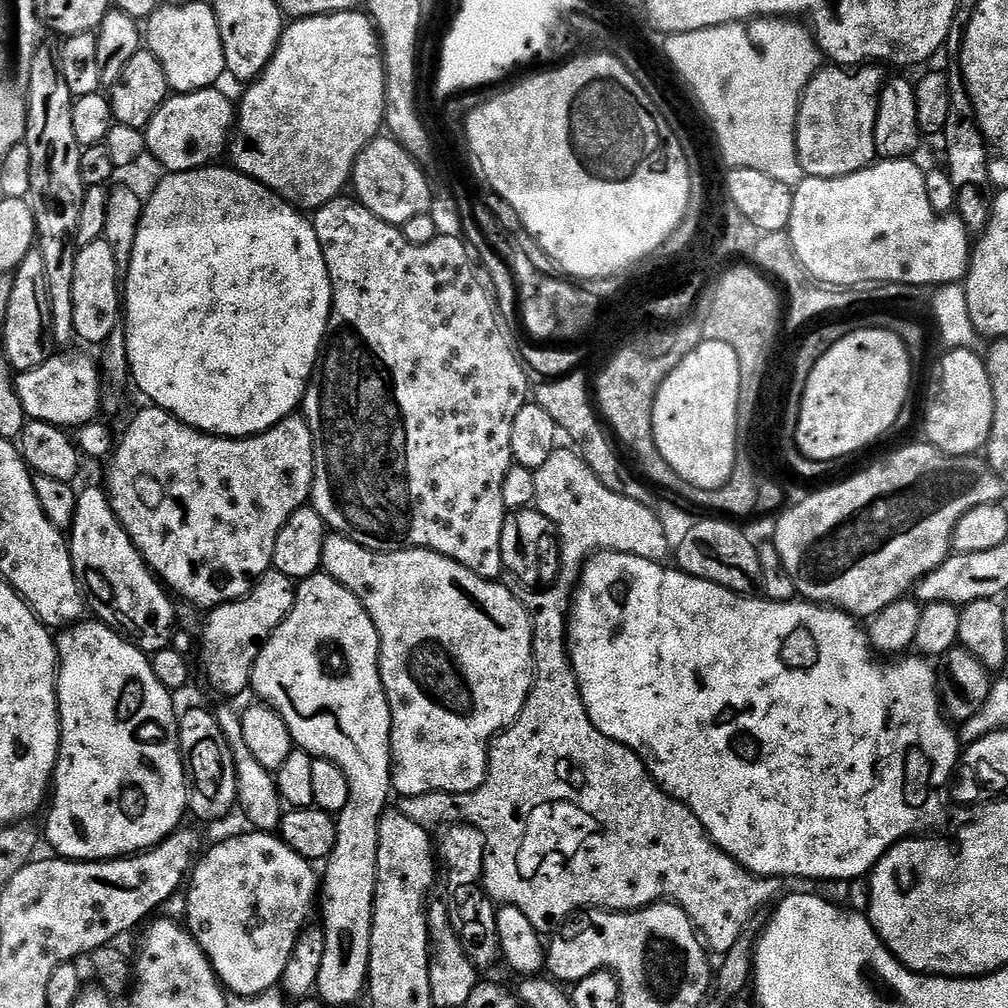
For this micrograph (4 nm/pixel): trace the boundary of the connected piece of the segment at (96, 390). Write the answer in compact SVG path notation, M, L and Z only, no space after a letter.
M49 355L42 366L19 373L15 377L14 387L29 421L41 420L65 430L76 430L95 421L96 411L102 405L100 369L97 361L88 356Z

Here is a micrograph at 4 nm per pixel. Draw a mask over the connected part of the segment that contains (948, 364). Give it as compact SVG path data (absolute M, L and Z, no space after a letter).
M971 348L945 351L940 364L940 389L924 416L927 443L951 456L974 456L987 445L994 426L994 390L983 355Z

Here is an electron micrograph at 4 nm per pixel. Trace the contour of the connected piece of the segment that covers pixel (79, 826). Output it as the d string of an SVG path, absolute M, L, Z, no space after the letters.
M81 622L79 624L73 625L71 628L65 628L59 633L58 639L56 640L56 650L58 653L58 671L56 674L56 701L60 704L60 756L56 759L56 770L54 773L54 791L50 796L50 808L52 804L52 813L48 816L48 836L46 832L46 840L52 843L52 848L57 857L63 858L65 860L79 860L81 862L95 862L98 860L114 860L117 858L123 858L126 856L131 856L138 852L143 852L149 848L156 847L157 844L162 843L169 834L177 831L181 827L184 812L189 811L188 807L188 790L190 787L189 777L186 775L186 764L182 759L182 753L175 743L172 744L168 740L160 740L157 744L151 744L150 741L144 740L144 736L140 731L149 724L152 728L161 728L162 731L168 732L177 727L178 724L178 707L174 701L173 693L166 690L166 686L162 686L162 682L158 682L158 678L154 678L154 670L152 669L151 659L145 653L141 652L139 648L135 648L133 644L129 644L128 641L124 640L119 634L116 633L112 628L107 628L106 625L99 622L91 622L92 624L87 624L87 622Z

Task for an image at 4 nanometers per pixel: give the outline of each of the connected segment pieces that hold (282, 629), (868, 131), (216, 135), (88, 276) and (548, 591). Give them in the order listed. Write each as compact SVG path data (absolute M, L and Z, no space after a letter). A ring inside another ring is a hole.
M323 570L299 581L296 590L296 601L290 610L290 614L273 630L272 637L265 642L264 649L258 654L256 665L252 671L250 688L253 693L256 691L260 695L257 697L263 703L275 710L284 719L295 747L304 749L313 758L334 762L342 770L342 774L346 774L346 782L350 782L350 802L346 802L346 806L335 817L336 841L334 842L334 850L329 854L326 863L323 865L323 868L325 867L324 872L322 868L323 904L325 900L322 927L326 938L326 954L322 954L322 970L318 970L316 992L325 1005L352 1004L359 996L363 997L366 992L368 963L370 962L372 911L374 910L374 898L376 897L376 871L378 870L378 830L380 829L380 820L390 808L388 799L393 799L394 796L392 787L392 715L388 705L388 696L384 693L384 687L380 681L380 639L378 638L378 630L374 626L370 614L362 606L362 602L358 602L358 598L353 592L346 590L346 586L342 586L342 582L338 582Z
M824 66L817 71L812 81L805 86L804 94L800 97L800 113L796 116L796 153L800 159L800 165L805 176L813 176L814 178L842 178L855 172L861 172L863 168L868 168L877 159L876 147L874 146L874 126L876 125L876 115L878 114L880 90L884 87L886 76L885 73L880 73L876 68L879 67L860 66L855 70L849 70L844 66Z
M213 86L203 88L197 92L186 92L183 94L169 95L165 102L158 110L158 114L154 114L154 118L148 123L146 129L147 151L152 154L165 169L165 173L173 172L189 172L195 168L209 167L222 153L227 149L230 143L230 137L234 131L234 125L238 115L237 109L234 107L234 100L231 100L224 92L219 92L219 87Z
M103 238L83 245L74 262L74 330L76 340L103 345L114 326L122 320L122 281L118 278L118 262Z
M557 446L554 454L550 454L550 459L542 467L535 469L536 502L534 506L539 512L546 514L546 518L550 518L552 523L556 525L560 541L560 575L557 576L555 584L545 587L543 590L524 590L519 593L520 601L524 603L524 609L532 617L534 679L530 694L526 698L526 706L522 706L522 714L518 714L518 718L509 728L504 729L499 736L492 737L492 743L488 745L488 777L484 779L481 788L473 792L431 792L425 796L406 796L399 801L398 811L406 818L425 826L433 826L432 824L447 826L459 822L473 824L475 828L479 828L480 835L484 837L482 873L484 872L484 888L489 892L485 893L501 905L512 904L518 910L522 910L522 914L526 914L526 918L530 918L536 932L541 934L551 933L553 931L551 928L563 916L571 914L572 908L568 905L568 896L572 900L578 899L579 896L588 900L589 905L587 907L589 909L610 912L635 912L638 908L647 908L649 904L668 901L679 904L680 909L691 918L692 927L702 937L705 949L712 954L717 952L717 957L722 958L734 946L734 942L738 942L745 935L744 927L768 903L771 905L781 899L782 893L785 891L785 889L783 890L785 881L779 876L753 876L737 860L727 856L717 844L713 844L708 836L708 831L702 826L702 822L698 822L698 818L694 818L694 814L688 808L688 805L678 802L673 796L668 796L660 789L659 784L652 779L646 765L640 761L638 753L633 752L631 748L627 748L625 744L619 744L610 738L606 738L597 730L594 722L590 722L590 714L582 702L580 687L572 669L572 660L568 657L568 621L570 609L574 603L574 593L580 582L580 573L583 572L589 559L598 552L625 552L631 556L646 556L657 562L663 561L665 559L663 556L667 552L669 555L670 552L670 544L668 548L670 534L664 529L664 521L655 512L651 512L649 508L642 506L642 502L634 502L622 494L614 494L614 490L606 490L606 486L602 486L602 482L594 474L594 470L590 470L590 466L580 457L579 451L573 450L571 447L568 448ZM564 836L569 836L576 844L564 845Z

